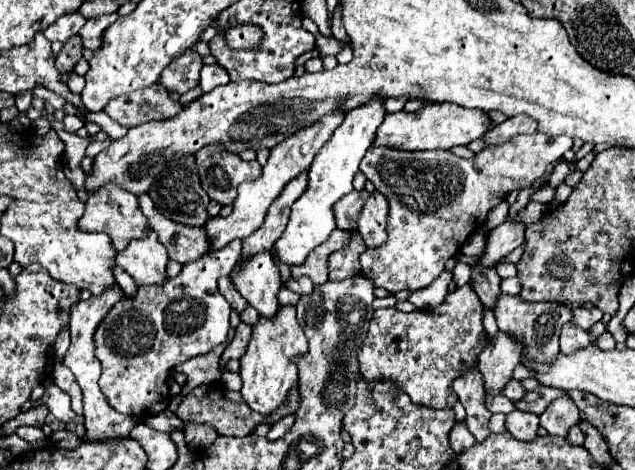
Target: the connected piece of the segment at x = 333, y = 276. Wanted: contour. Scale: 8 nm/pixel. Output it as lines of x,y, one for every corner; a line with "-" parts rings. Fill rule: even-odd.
352,233
352,239
354,241
346,249
340,249
330,255
330,273
328,273
330,281
340,281
340,279
352,277
360,271
358,257
366,249
366,245
358,233

